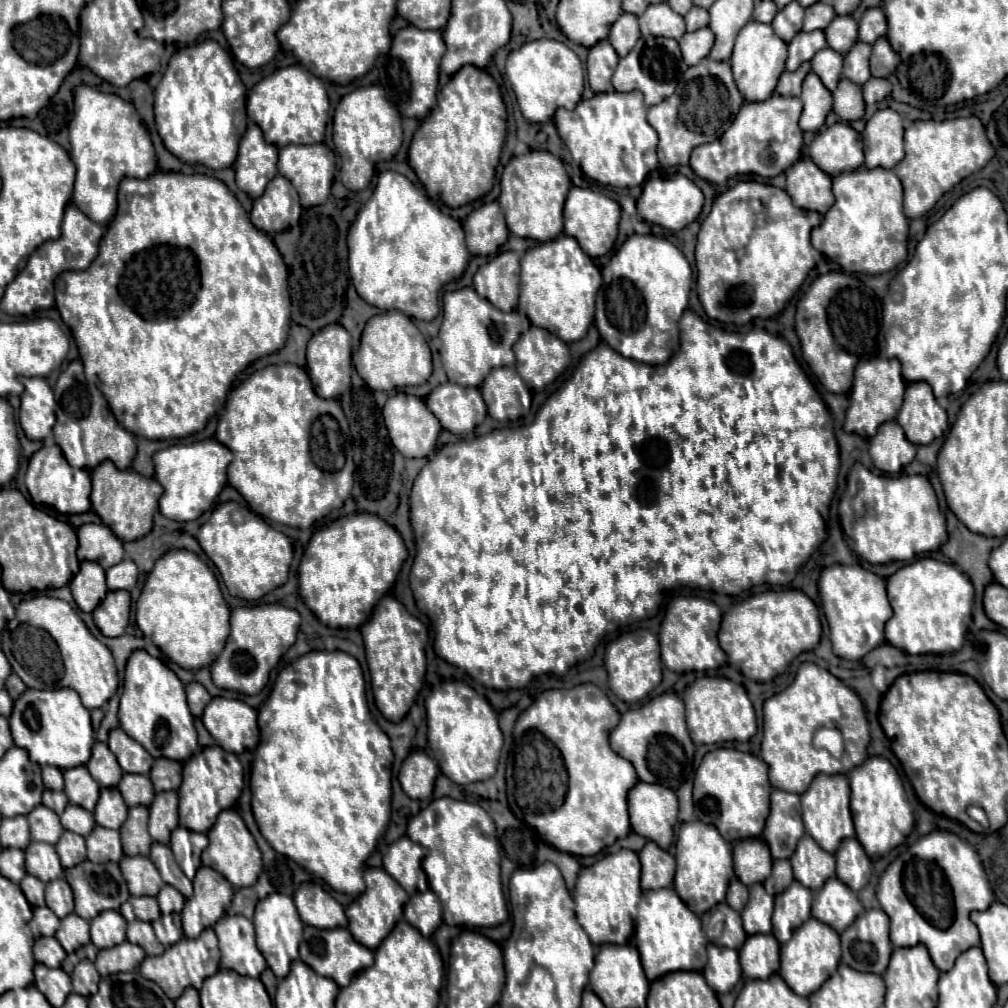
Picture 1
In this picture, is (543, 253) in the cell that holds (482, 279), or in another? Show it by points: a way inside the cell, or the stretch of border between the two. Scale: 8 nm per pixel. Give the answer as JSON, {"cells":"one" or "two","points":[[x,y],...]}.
{"cells":"two","points":[[517,311],[517,307],[519,304],[521,255]]}

